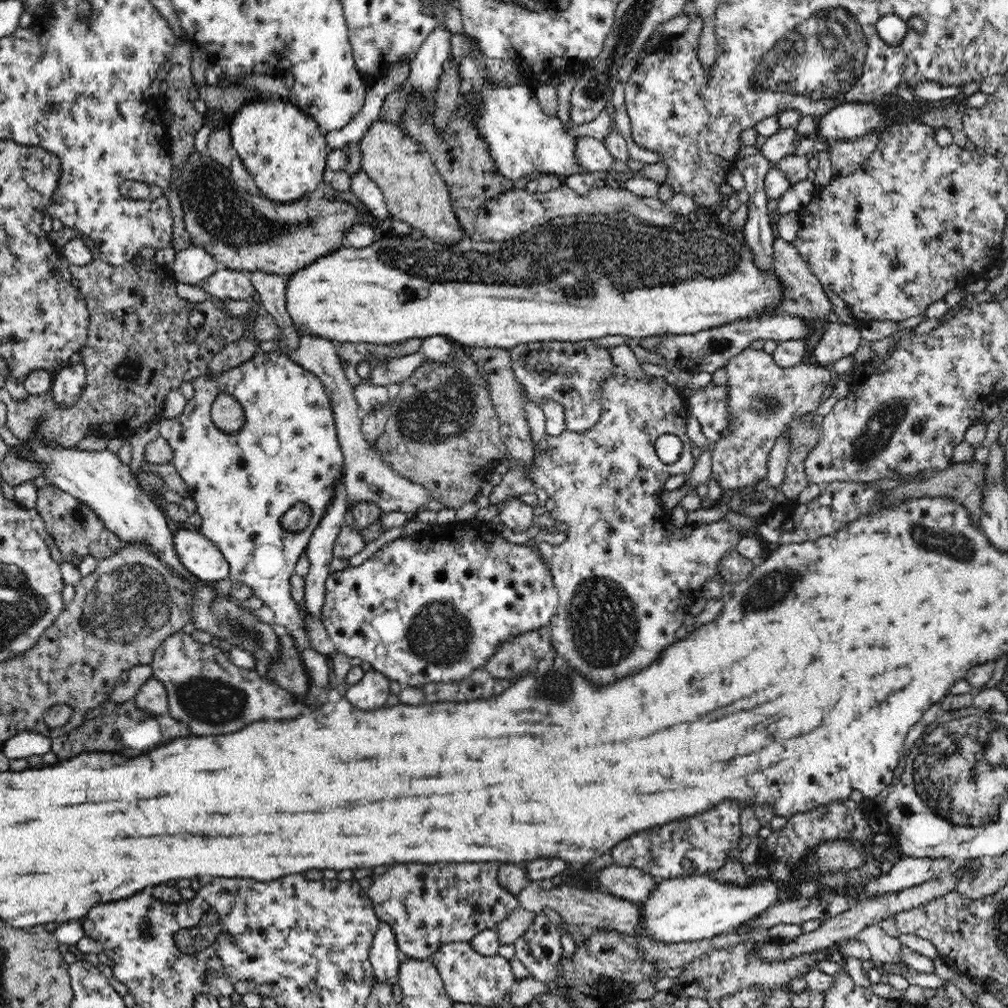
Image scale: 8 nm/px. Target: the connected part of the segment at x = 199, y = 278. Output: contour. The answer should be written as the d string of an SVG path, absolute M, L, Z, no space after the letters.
M192 245L177 253L168 270L178 283L198 286L215 274L219 267L220 264L208 251Z

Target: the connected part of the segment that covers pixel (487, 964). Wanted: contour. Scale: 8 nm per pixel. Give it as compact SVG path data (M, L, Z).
M446 942L431 957L443 980L443 988L453 1003L482 1003L482 1005L503 1006L506 994L516 987L517 979L510 962L500 955L478 954L472 942Z

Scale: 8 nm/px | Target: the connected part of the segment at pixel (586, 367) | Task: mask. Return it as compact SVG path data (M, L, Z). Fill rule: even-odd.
M593 340L581 342L532 342L516 346L509 351L513 371L517 382L525 390L528 400L540 406L542 400L559 402L565 410L565 428L572 431L584 431L595 425L599 418L599 382L605 377L610 378L619 373L610 351L598 348Z

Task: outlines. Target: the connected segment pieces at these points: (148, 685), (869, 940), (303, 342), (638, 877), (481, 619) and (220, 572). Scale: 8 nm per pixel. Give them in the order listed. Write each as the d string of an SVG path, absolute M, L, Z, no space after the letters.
M152 677L146 683L142 683L140 690L136 692L135 705L142 712L151 717L160 718L169 712L169 702L164 683Z
M878 924L865 926L854 938L869 948L871 957L876 961L907 966L905 960L902 960L900 941L886 934Z
M305 335L300 340L300 348L288 351L282 345L276 352L290 357L294 363L305 367L317 378L321 379L333 405L338 440L341 443L341 451L345 459L345 487L348 495L347 512L349 508L357 505L358 501L372 501L380 507L384 513L388 512L412 512L415 513L420 506L431 501L427 496L426 488L399 477L386 461L378 456L378 450L368 443L366 435L362 433L362 412L354 398L354 386L348 381L345 370L341 365L340 357L336 352L335 343L330 339L322 339L312 335Z
M612 863L597 873L601 889L616 898L640 905L656 888L658 878L634 867Z
M473 520L455 521L449 529L441 526L429 528L417 533L413 537L400 537L387 542L378 549L366 562L361 565L346 567L341 571L330 573L325 582L326 602L323 603L321 621L329 634L330 640L334 643L335 649L350 658L360 658L371 664L376 672L381 672L390 682L398 682L401 686L424 687L428 683L436 682L458 682L460 678L467 678L474 670L483 669L487 659L490 658L498 643L518 635L522 631L528 631L544 626L550 626L551 618L558 608L558 593L555 592L553 576L548 565L542 561L542 557L531 549L528 544L515 544L504 539L498 532L492 529L490 523Z
M192 527L173 532L178 558L193 576L202 581L224 581L229 576L229 562L221 550Z

